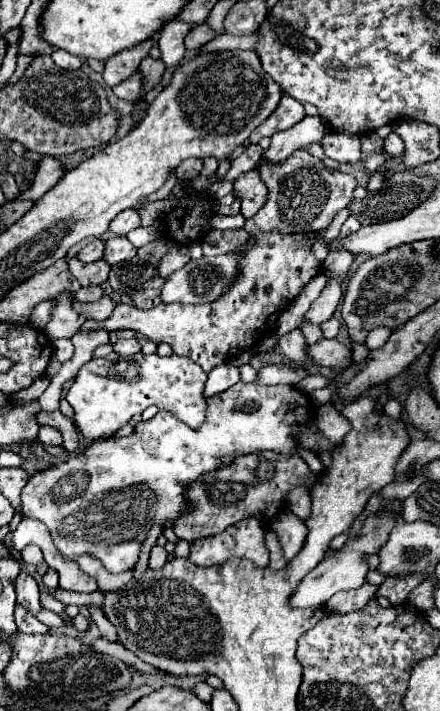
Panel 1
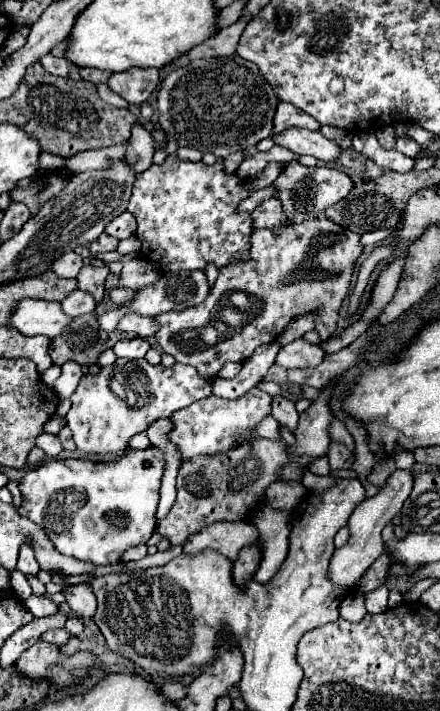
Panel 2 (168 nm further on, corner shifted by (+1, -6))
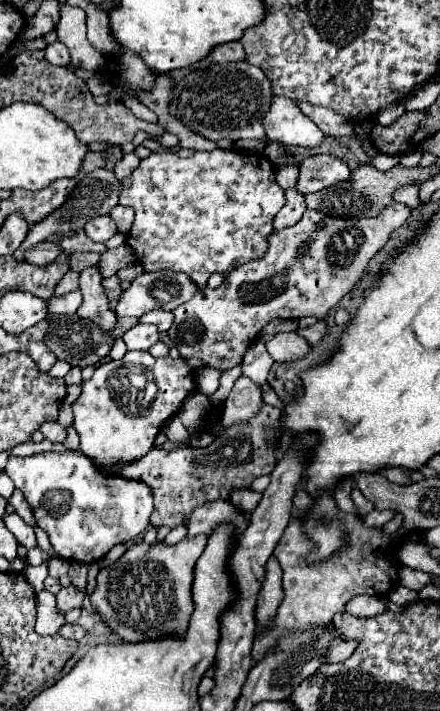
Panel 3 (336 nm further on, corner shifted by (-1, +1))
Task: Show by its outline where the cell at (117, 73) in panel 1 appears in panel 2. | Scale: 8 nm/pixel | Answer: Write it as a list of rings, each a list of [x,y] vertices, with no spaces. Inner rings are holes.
[[[132,68],[126,72],[114,72],[108,80],[108,86],[128,104],[144,104],[152,96],[158,82],[160,82],[160,72],[156,68],[150,70]]]

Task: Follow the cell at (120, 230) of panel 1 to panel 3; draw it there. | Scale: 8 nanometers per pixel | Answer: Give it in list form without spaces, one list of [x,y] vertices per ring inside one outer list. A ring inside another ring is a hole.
[[[116,205],[114,209],[112,209],[112,213],[110,213],[110,217],[112,217],[112,221],[118,225],[118,231],[120,233],[128,233],[128,229],[132,227],[132,223],[134,223],[134,213],[132,213],[132,207],[122,207],[122,205]]]

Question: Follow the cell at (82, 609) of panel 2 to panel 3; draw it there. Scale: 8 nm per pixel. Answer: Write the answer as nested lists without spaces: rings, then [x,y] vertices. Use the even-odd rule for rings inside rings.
[[[72,563],[70,571],[68,571],[68,577],[72,581],[72,587],[78,589],[78,591],[86,591],[88,587],[88,575],[86,575],[86,565],[80,565],[80,563]]]

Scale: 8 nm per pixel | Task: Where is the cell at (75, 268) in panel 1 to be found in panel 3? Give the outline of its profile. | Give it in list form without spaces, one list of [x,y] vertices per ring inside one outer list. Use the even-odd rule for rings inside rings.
[[[98,265],[86,267],[80,273],[80,291],[84,295],[84,303],[80,305],[78,315],[94,321],[104,331],[112,331],[116,325],[116,315],[108,309],[108,297],[102,287],[102,275]]]

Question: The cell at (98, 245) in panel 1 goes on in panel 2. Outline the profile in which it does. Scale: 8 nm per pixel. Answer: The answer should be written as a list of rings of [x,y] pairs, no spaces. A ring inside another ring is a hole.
[[[66,252],[52,264],[52,272],[62,278],[76,278],[80,268],[82,268],[82,256],[78,256],[76,252]]]

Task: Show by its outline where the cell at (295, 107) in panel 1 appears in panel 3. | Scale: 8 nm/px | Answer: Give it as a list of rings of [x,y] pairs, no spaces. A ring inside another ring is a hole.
[[[296,103],[300,107],[300,111],[312,119],[328,137],[348,137],[352,135],[352,121],[348,121],[342,115],[336,115],[334,111],[326,109],[326,107],[316,107],[310,103]]]

